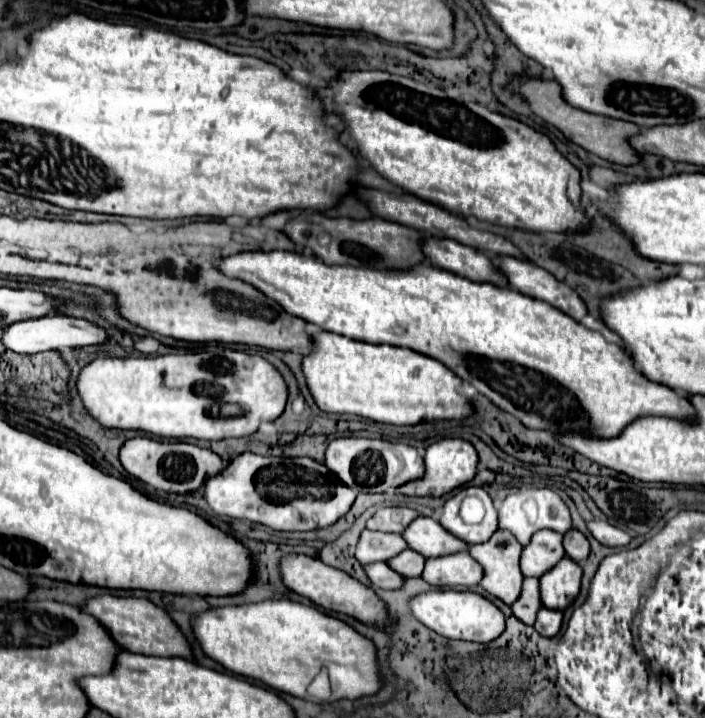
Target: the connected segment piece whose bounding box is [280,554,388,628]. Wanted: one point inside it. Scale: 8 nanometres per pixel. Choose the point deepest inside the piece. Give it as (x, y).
(332, 589)

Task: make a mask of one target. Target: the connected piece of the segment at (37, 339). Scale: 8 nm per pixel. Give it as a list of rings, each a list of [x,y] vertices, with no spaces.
[[[62,314],[14,322],[14,324],[6,326],[4,334],[2,334],[4,348],[18,352],[18,354],[36,354],[36,352],[58,350],[58,348],[82,348],[82,346],[90,346],[90,344],[100,344],[104,340],[106,340],[106,332],[102,328],[98,328],[96,324],[90,324],[80,318],[62,316]]]

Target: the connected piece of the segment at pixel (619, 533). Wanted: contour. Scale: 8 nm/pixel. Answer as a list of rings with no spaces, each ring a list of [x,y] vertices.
[[[590,520],[586,522],[586,528],[604,546],[626,546],[632,540],[624,530],[608,524],[606,520]]]

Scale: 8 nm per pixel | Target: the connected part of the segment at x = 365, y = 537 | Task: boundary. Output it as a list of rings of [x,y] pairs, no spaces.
[[[364,530],[356,544],[356,560],[360,564],[386,562],[406,548],[408,548],[408,544],[404,542],[404,538],[400,534]]]

